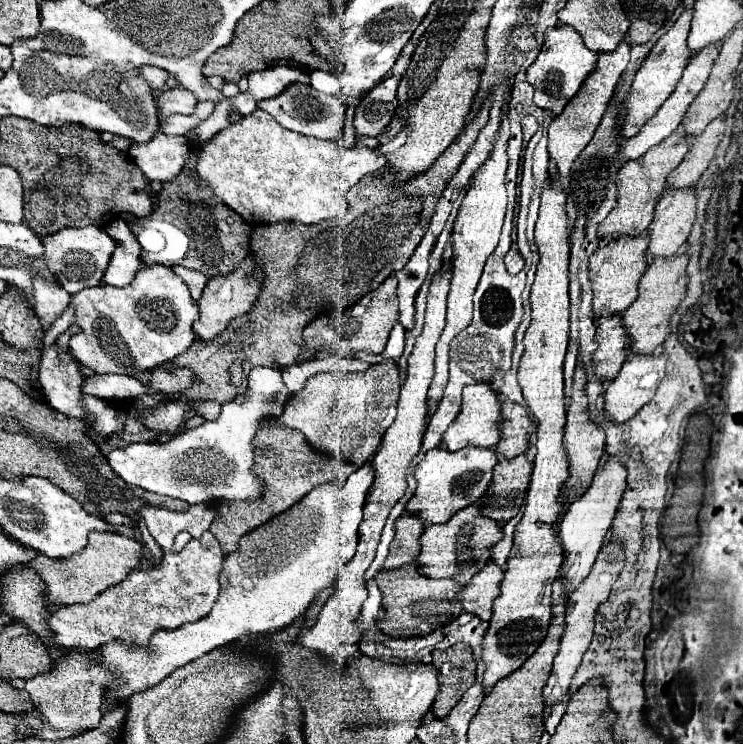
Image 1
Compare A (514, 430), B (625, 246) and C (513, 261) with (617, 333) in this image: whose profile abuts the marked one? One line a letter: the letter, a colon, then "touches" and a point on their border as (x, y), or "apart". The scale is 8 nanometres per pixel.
A: apart
B: touches (609, 316)
C: apart

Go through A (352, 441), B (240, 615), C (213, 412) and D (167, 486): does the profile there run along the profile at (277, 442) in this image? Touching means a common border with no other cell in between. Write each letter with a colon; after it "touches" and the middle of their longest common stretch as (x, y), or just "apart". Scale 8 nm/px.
A: touches (313, 447)
B: touches (267, 521)
C: apart
D: touches (251, 470)

